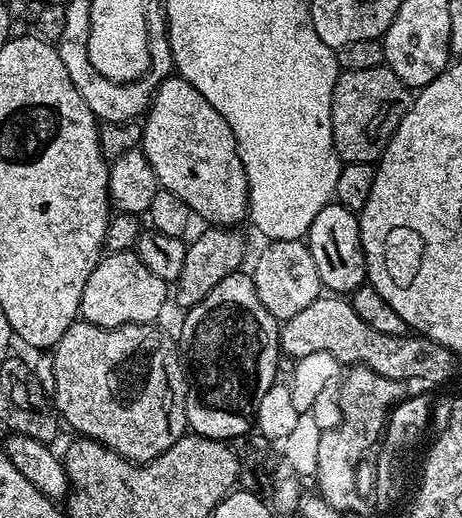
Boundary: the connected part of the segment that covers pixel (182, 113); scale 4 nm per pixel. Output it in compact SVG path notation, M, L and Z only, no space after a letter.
M172 77L155 90L151 106L141 123L141 150L159 179L160 188L177 193L177 197L189 205L191 212L204 219L204 224L234 228L242 219L244 222L248 218L247 178L235 148L233 133L225 117L221 117L221 113L217 113L217 109L213 109L213 105L209 105L209 101L189 85L189 81Z

